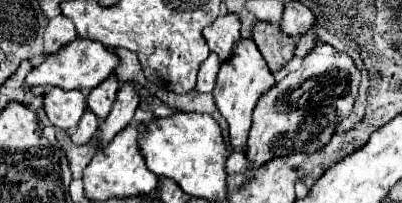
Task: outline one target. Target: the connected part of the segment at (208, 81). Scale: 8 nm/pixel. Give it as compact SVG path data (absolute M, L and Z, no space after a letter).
M211 53L211 55L201 63L201 69L199 69L199 75L197 75L197 85L195 85L195 91L197 91L197 93L211 93L211 91L213 91L219 65L221 65L221 63L219 63L219 59L217 59L215 53Z

